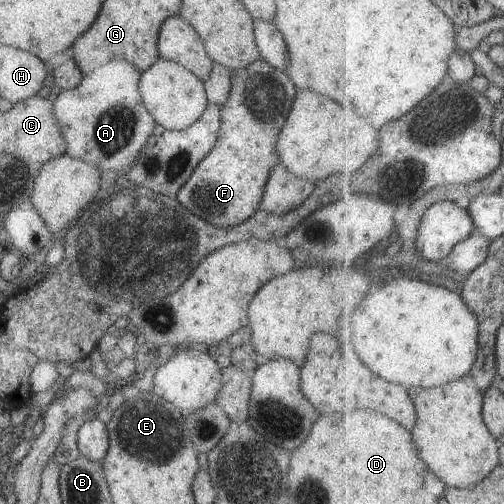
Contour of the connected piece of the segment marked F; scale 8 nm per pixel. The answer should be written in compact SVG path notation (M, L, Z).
M261 58L255 59L245 68L230 71L230 91L227 100L220 105L220 127L215 144L193 169L191 176L175 193L176 201L184 206L193 216L223 228L238 225L247 220L260 208L264 195L264 186L272 168L279 163L276 142L291 110L295 88L287 74L273 70Z

